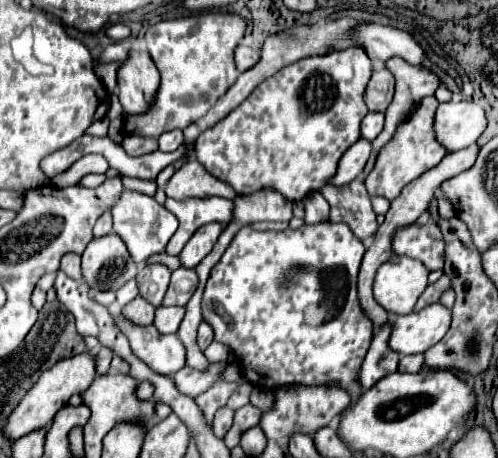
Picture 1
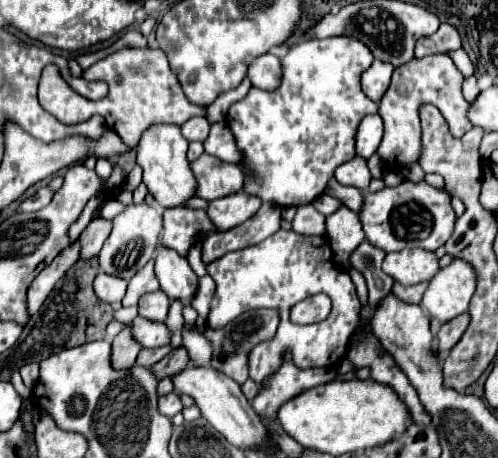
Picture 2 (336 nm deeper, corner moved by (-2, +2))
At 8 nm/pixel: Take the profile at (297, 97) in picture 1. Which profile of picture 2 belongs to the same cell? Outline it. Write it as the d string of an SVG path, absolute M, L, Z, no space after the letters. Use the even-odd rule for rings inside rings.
M329 37L309 39L293 45L281 59L283 79L277 89L263 91L251 87L245 99L231 105L227 113L227 125L235 135L235 143L241 153L239 167L249 169L245 175L243 191L271 201L279 207L297 207L313 203L327 187L333 171L353 159L355 135L361 119L369 113L377 113L377 105L361 91L361 73L373 63L371 51L353 37Z

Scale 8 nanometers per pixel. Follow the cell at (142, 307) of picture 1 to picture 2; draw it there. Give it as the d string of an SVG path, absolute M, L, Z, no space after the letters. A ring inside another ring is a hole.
M125 325L125 329L113 339L113 353L111 353L111 365L115 369L127 369L135 363L137 353L141 351L139 343L131 339L131 327Z

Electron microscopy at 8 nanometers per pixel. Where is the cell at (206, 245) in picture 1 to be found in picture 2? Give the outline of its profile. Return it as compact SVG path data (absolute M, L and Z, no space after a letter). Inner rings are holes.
M239 191L237 195L227 195L211 201L207 207L207 217L211 219L217 231L227 231L247 221L251 215L257 213L259 207L261 207L259 197L249 197L247 193Z

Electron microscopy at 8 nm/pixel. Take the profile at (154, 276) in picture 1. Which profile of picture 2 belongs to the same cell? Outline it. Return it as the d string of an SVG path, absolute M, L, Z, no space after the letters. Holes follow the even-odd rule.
M153 291L149 295L143 295L139 299L139 315L151 321L165 321L169 311L169 299L163 295L163 291Z

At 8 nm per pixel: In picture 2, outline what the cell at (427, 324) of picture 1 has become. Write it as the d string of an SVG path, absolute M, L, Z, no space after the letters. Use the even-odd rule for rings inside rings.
M453 259L451 265L441 269L429 283L421 307L429 313L431 321L447 323L467 311L469 299L475 293L475 271L467 261Z

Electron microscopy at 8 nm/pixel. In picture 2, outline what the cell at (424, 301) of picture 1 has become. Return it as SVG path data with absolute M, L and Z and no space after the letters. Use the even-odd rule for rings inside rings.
M399 283L393 285L393 295L401 301L407 301L407 303L419 303L423 293L427 289L427 283L421 283L421 285L413 285L413 287L403 287Z

